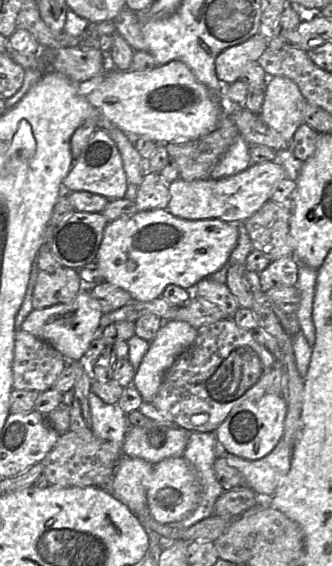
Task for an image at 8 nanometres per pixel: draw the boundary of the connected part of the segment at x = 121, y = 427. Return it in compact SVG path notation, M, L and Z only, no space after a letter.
M90 390L88 404L93 434L97 438L115 442L122 447L130 425L127 415L118 403L107 404Z

